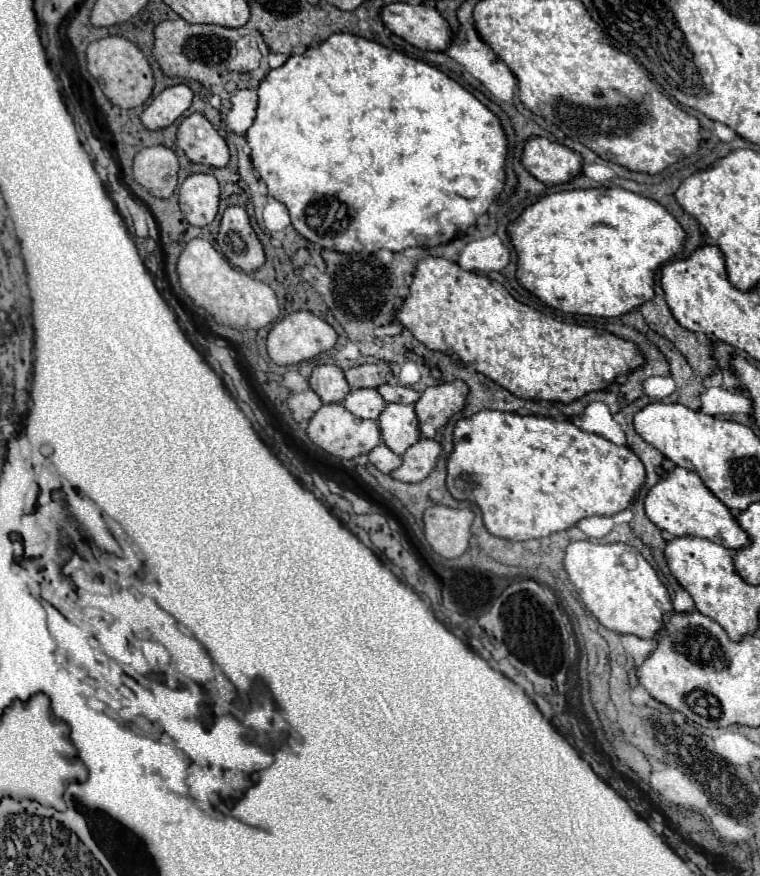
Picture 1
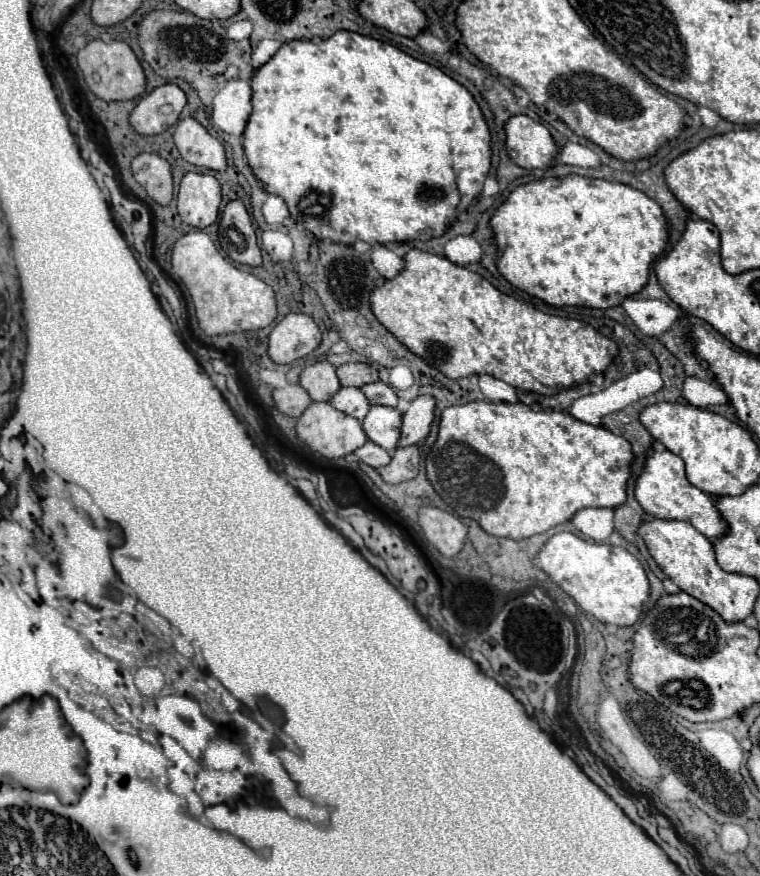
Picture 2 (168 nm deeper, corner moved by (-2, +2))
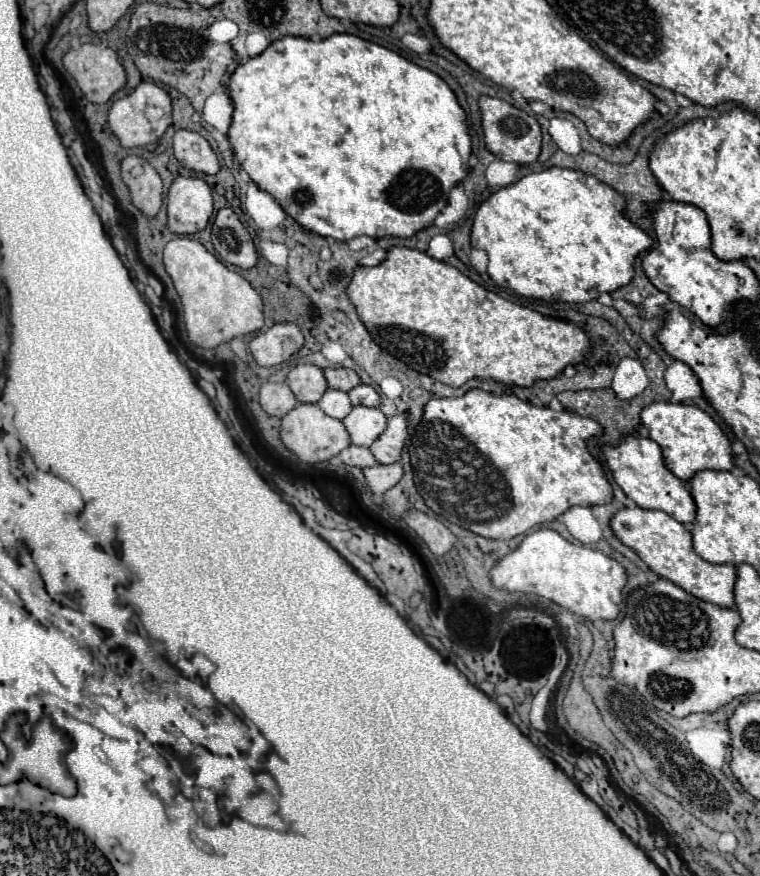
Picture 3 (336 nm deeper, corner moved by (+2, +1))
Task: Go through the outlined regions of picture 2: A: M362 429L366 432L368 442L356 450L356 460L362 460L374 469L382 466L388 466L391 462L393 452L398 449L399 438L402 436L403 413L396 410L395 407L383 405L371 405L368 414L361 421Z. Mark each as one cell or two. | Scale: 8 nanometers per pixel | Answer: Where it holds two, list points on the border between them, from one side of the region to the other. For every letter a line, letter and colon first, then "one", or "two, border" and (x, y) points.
A: two, border (368, 441), (377, 443), (392, 454)

